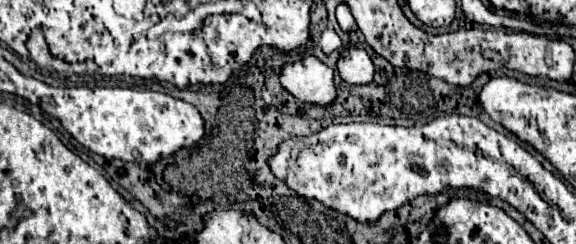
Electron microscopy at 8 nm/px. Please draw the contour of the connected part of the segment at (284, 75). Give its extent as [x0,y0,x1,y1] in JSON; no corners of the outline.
[280,55,336,105]

